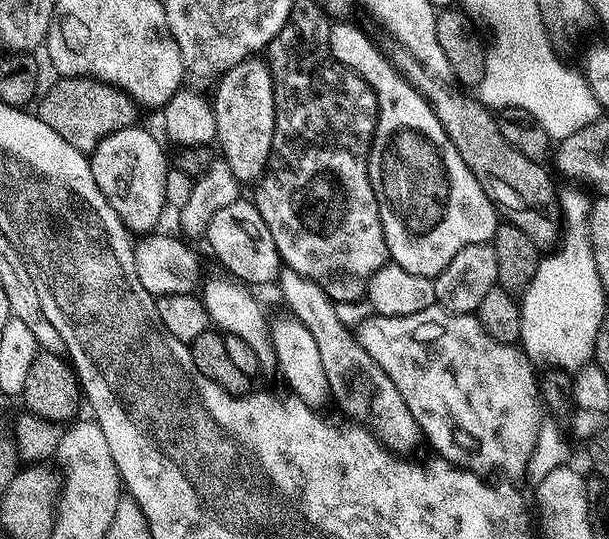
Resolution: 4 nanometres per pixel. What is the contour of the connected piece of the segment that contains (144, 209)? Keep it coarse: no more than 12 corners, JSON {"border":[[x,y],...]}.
{"border":[[114,131],[94,183],[133,234],[166,213],[170,161],[155,135]]}

